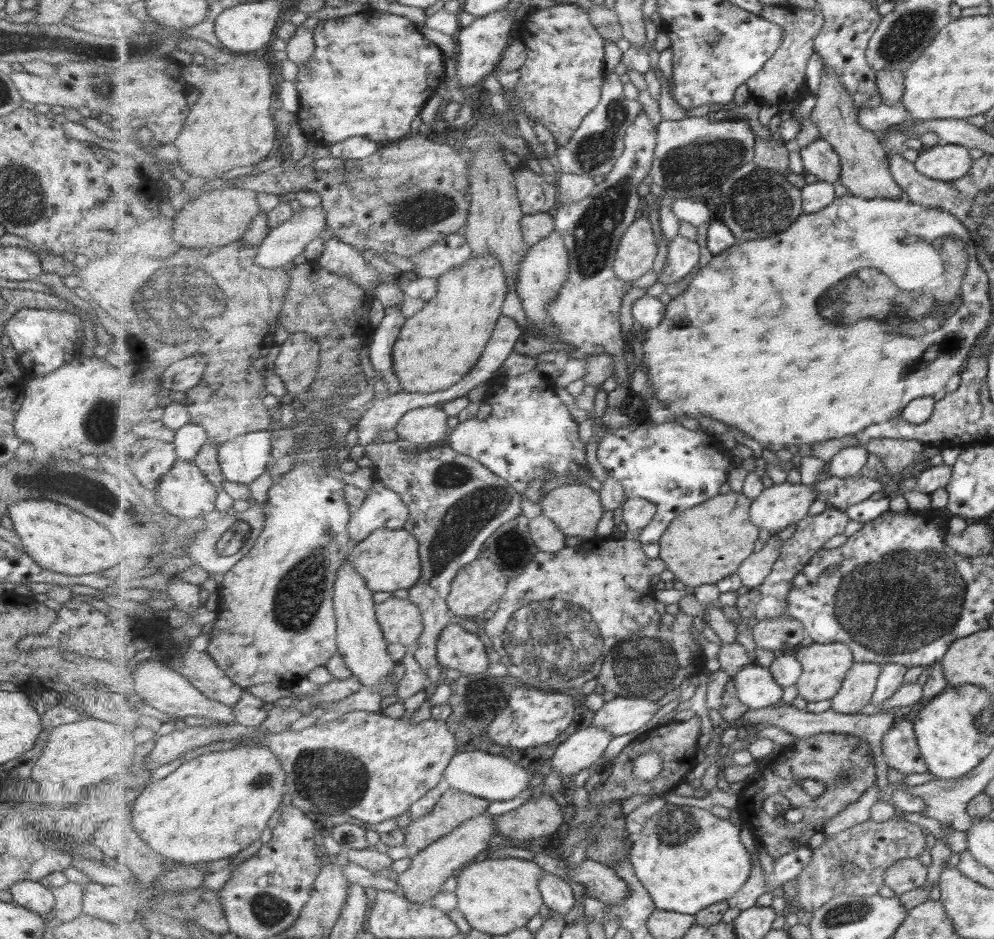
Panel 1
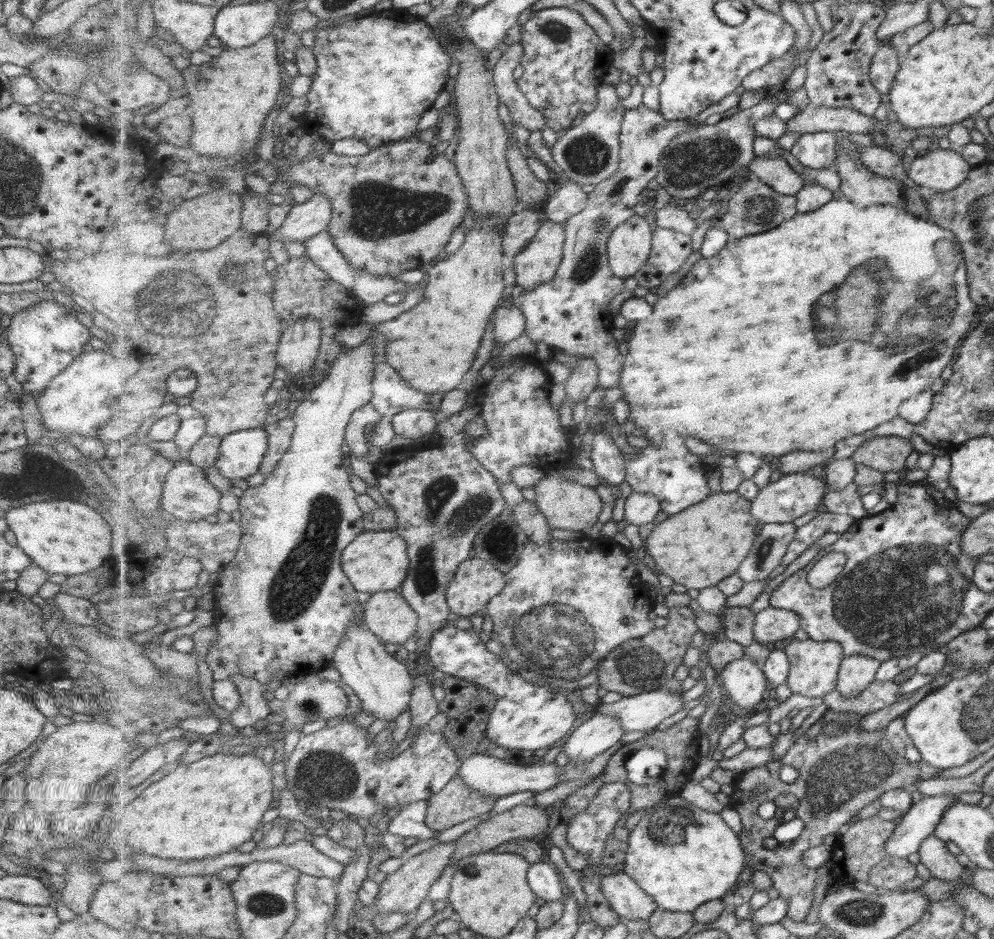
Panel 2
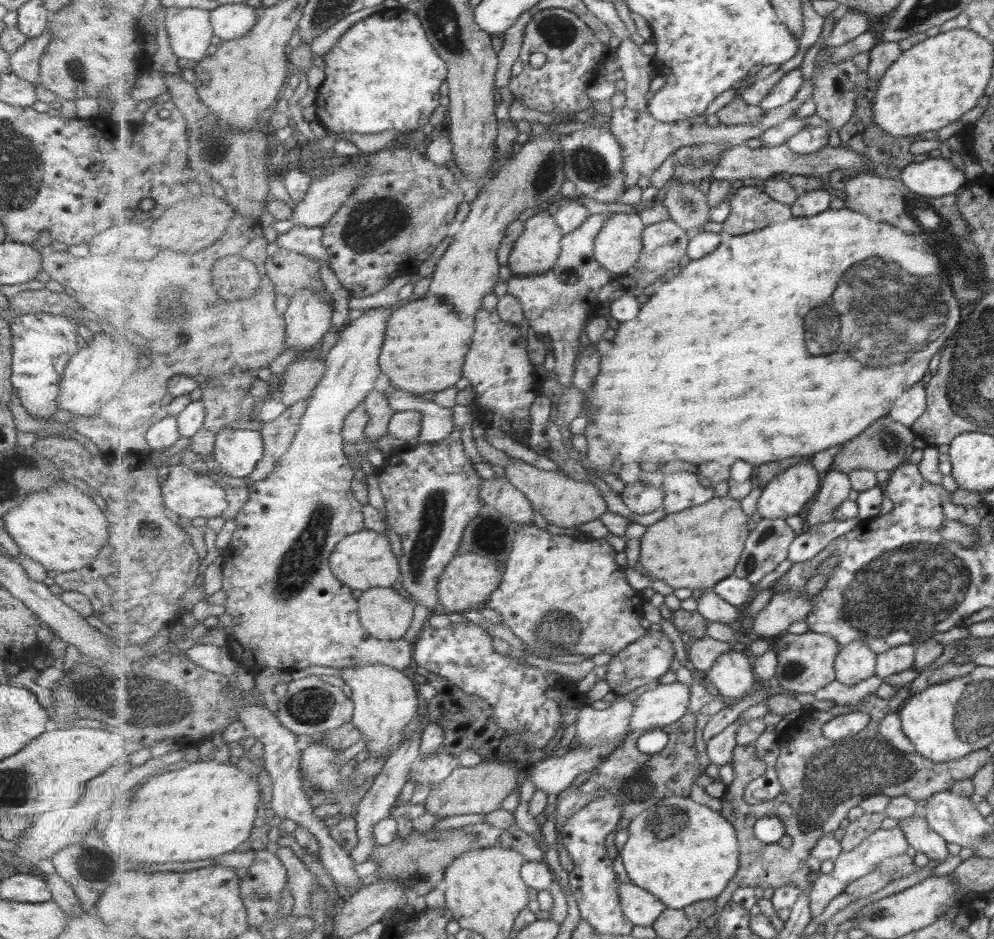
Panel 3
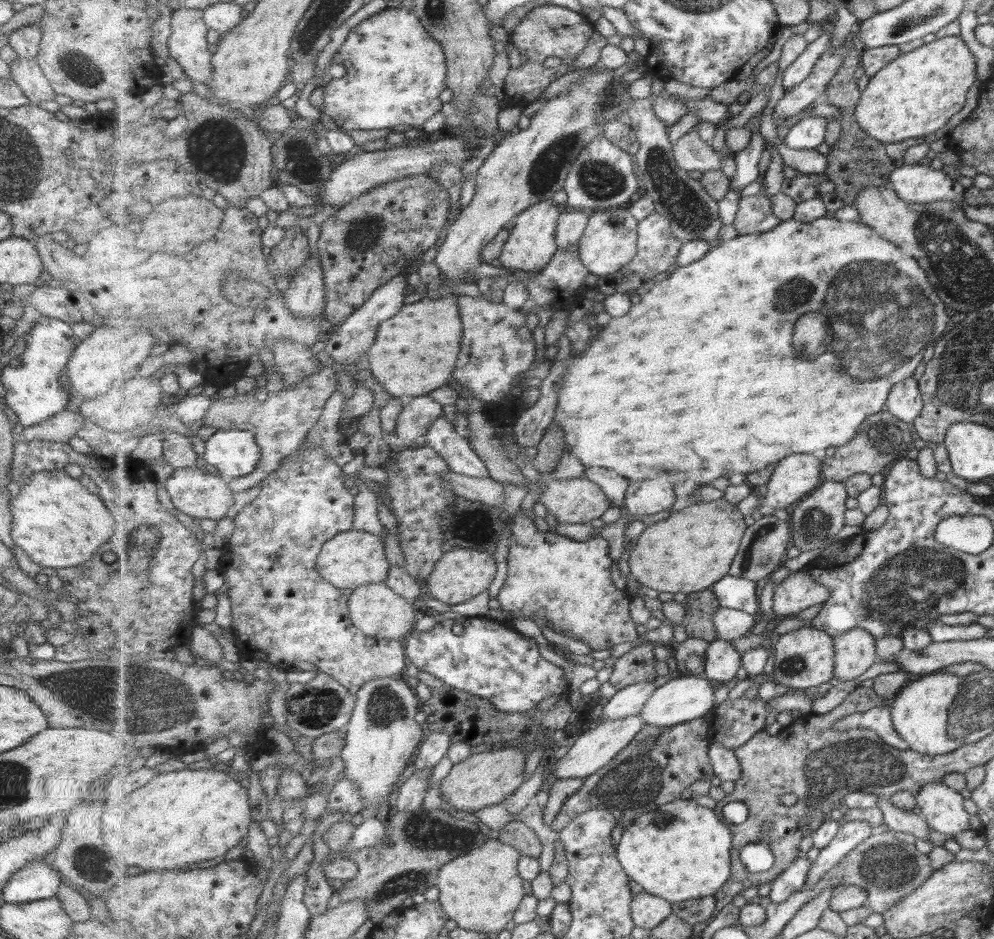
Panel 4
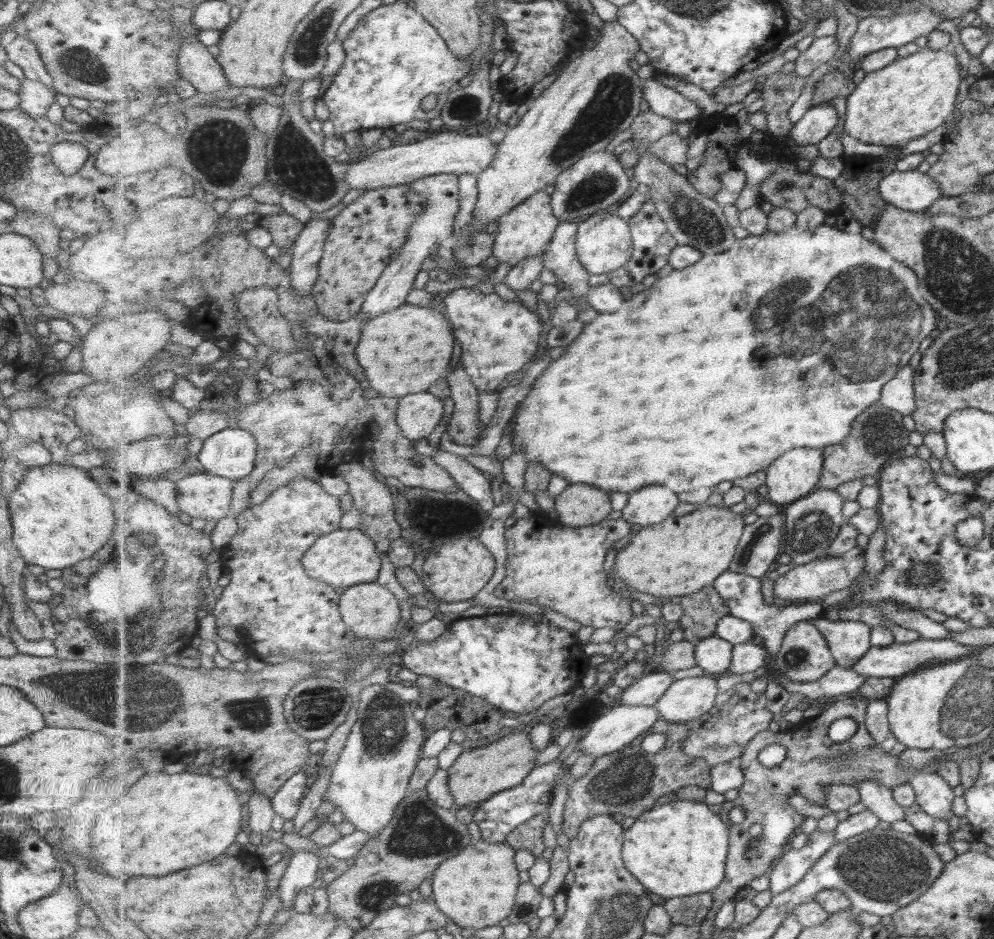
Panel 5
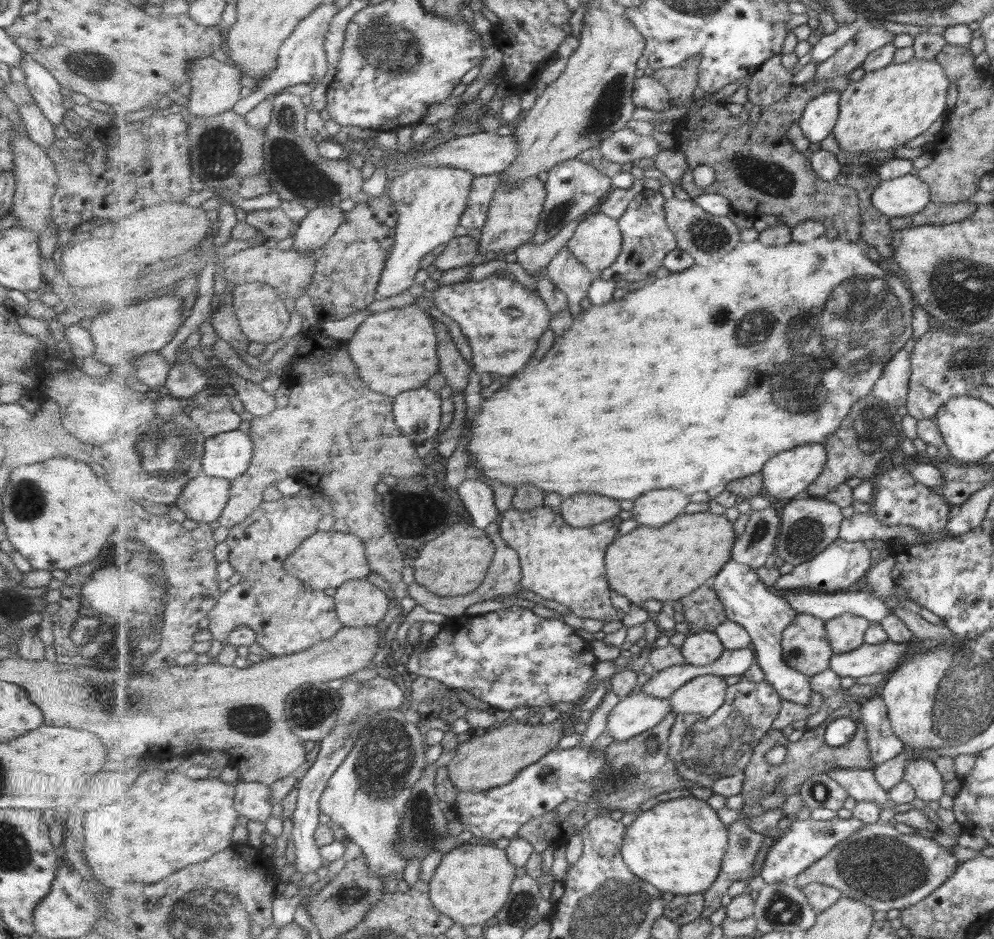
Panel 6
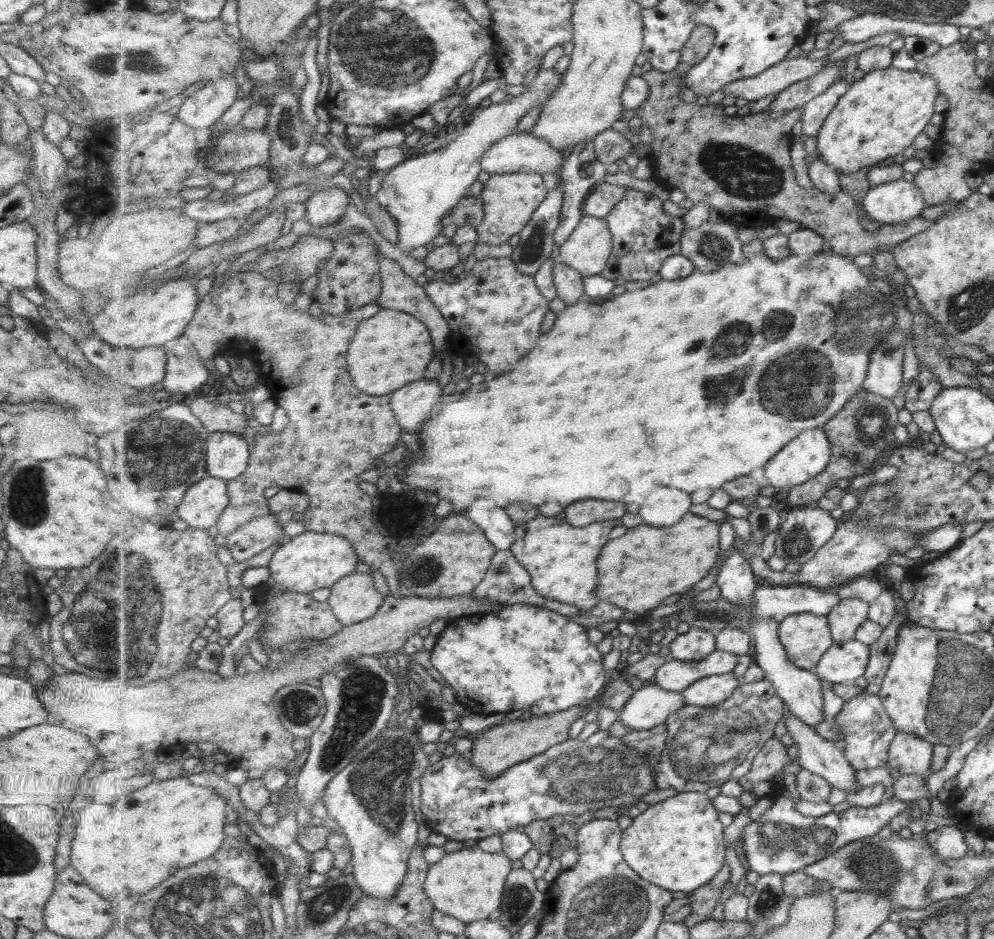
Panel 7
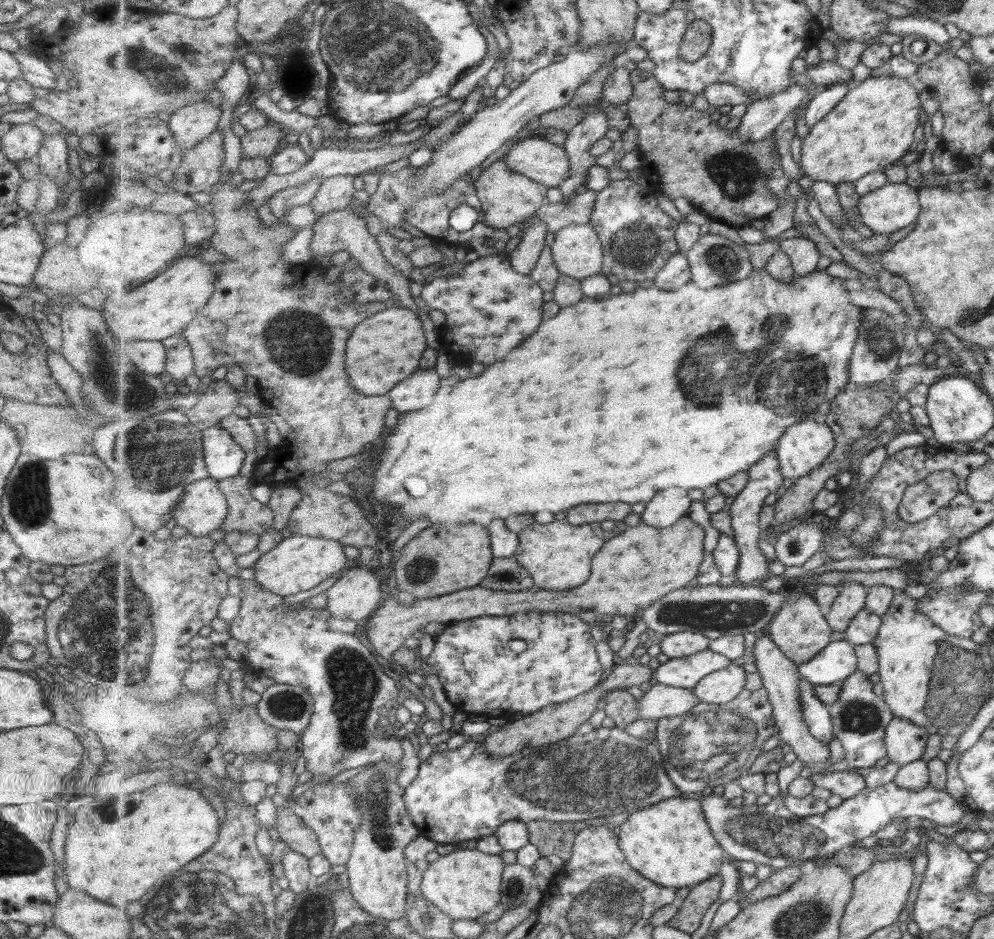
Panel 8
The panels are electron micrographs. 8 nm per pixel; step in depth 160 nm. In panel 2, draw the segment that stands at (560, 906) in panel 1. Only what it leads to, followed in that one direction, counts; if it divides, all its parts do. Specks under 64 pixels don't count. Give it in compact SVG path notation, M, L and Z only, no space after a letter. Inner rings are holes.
M542 861L532 863L528 870L528 881L538 898L553 902L563 901L562 875L551 864Z

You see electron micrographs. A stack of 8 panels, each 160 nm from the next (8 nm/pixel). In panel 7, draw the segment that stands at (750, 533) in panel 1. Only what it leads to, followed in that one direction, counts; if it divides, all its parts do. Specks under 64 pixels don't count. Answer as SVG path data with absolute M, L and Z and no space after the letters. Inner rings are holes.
M689 511L677 524L671 528L653 528L641 523L641 526L629 530L625 536L611 540L603 554L599 556L599 584L595 589L596 596L605 602L629 610L629 612L644 613L657 608L667 596L687 592L691 586L701 582L709 570L717 564L719 554L719 523L709 518L703 518Z

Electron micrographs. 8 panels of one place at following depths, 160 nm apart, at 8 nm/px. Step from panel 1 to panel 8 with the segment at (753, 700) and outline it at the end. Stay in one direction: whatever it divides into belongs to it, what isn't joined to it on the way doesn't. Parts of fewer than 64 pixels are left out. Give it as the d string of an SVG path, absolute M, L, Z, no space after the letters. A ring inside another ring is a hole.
M681 631L666 635L659 646L667 657L683 658L709 649L710 640L705 634Z

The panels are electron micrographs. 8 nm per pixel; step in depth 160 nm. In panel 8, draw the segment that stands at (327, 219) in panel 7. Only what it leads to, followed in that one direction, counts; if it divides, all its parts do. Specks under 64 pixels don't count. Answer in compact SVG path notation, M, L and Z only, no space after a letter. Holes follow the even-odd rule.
M353 176L327 177L322 181L317 196L310 202L315 212L321 216L323 213L343 210L355 205L353 198Z

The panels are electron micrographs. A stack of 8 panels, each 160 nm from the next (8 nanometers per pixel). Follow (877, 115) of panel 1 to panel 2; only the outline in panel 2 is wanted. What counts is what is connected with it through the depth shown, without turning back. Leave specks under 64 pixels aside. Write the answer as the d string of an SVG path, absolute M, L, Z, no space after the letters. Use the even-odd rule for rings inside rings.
M808 104L801 112L786 121L788 132L818 133L844 130L870 134L877 120L852 108L829 108Z

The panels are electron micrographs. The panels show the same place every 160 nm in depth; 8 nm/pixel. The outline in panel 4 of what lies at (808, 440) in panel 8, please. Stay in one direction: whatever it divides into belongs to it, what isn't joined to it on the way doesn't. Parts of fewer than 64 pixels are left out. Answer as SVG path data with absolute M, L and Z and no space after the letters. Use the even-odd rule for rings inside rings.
M791 454L776 463L775 470L767 484L767 494L761 501L756 516L772 514L777 508L787 508L816 490L824 481L821 455Z

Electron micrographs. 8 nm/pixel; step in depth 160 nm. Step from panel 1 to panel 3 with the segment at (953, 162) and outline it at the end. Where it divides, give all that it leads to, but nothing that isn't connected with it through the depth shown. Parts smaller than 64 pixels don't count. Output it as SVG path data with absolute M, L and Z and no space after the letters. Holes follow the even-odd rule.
M938 153L919 163L907 164L901 176L911 192L931 198L955 193L967 182L966 175Z

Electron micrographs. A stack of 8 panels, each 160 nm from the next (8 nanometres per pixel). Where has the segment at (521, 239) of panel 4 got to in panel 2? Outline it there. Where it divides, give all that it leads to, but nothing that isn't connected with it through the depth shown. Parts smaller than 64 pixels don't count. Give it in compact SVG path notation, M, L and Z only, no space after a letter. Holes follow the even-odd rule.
M543 217L538 233L514 258L516 285L525 292L555 279L562 263L565 244L565 226Z

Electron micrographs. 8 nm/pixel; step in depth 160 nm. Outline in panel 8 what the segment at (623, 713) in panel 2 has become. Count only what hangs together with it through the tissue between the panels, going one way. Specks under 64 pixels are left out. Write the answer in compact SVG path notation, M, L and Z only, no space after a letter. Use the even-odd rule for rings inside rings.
M731 663L727 668L708 674L693 690L701 701L722 705L735 700L745 689L748 673L741 665Z

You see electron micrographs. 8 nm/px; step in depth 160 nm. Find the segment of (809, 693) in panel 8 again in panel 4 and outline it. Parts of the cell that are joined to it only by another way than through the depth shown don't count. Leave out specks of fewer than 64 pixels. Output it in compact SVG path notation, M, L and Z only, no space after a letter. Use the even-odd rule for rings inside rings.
M729 574L716 582L712 589L716 592L720 606L735 608L754 615L759 611L757 582L750 578Z

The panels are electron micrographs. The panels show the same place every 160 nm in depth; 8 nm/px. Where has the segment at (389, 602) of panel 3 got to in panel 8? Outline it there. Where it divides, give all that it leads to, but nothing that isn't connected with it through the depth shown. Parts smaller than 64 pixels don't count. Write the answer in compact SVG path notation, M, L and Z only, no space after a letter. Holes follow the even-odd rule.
M366 567L347 569L326 591L327 609L342 619L365 620L381 604L381 581Z

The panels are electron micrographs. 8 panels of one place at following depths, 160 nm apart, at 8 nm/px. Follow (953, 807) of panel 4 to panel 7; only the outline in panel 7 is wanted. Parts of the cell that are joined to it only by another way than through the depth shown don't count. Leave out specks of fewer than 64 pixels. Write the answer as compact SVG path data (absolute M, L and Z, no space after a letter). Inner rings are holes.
M898 731L890 746L890 758L887 765L889 768L897 770L900 775L915 774L915 776L927 780L931 774L930 762L932 760L932 752L933 746L925 739L905 731Z

